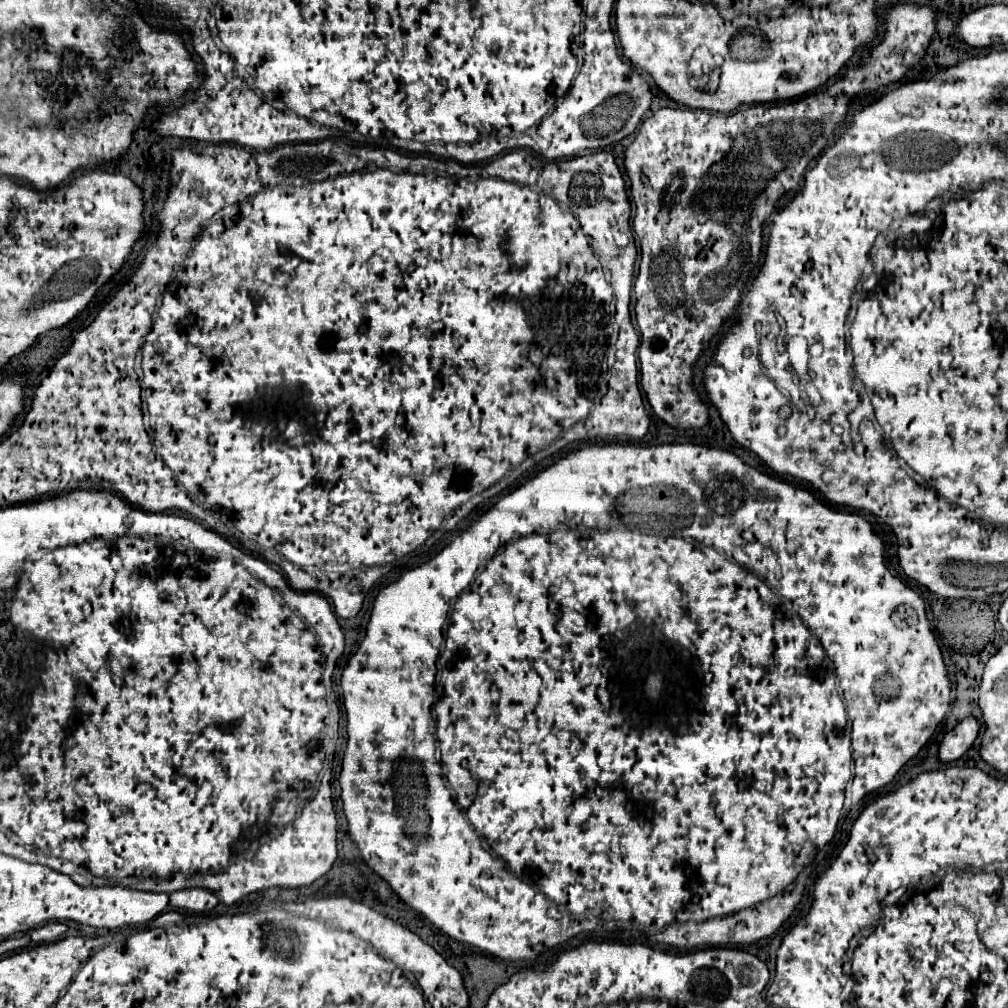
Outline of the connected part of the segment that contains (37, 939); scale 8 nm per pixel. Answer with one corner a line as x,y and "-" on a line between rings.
50,922
50,924
44,924
36,930
30,930
28,932
28,938
32,944
42,944
42,942
56,942
64,932
68,930
66,924
62,922

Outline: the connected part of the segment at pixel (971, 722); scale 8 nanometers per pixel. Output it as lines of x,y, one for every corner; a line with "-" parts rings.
974,716
964,718
952,732
948,732
940,744
940,760
942,762
954,762
958,760
978,738
980,722

